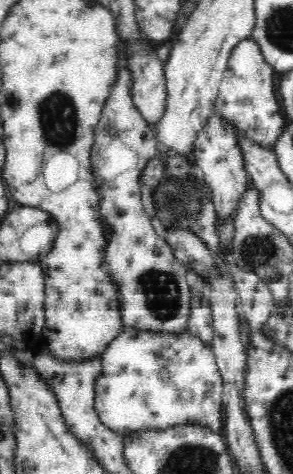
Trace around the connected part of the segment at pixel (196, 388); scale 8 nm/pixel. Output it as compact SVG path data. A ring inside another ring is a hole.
M121 327L117 331L117 335L109 341L109 345L105 347L101 353L101 373L96 379L95 388L95 409L101 418L101 421L107 425L107 427L113 428L115 431L125 431L127 429L141 429L141 427L171 427L171 425L177 425L180 423L187 423L187 421L196 421L197 423L203 423L212 427L215 431L219 432L223 427L224 415L222 396L223 396L223 384L222 375L220 374L218 365L216 364L215 352L211 345L204 342L198 335L193 332L184 330L173 333L172 331L153 331L152 329L140 329L140 327ZM183 393L189 393L191 399L189 401L183 401Z

